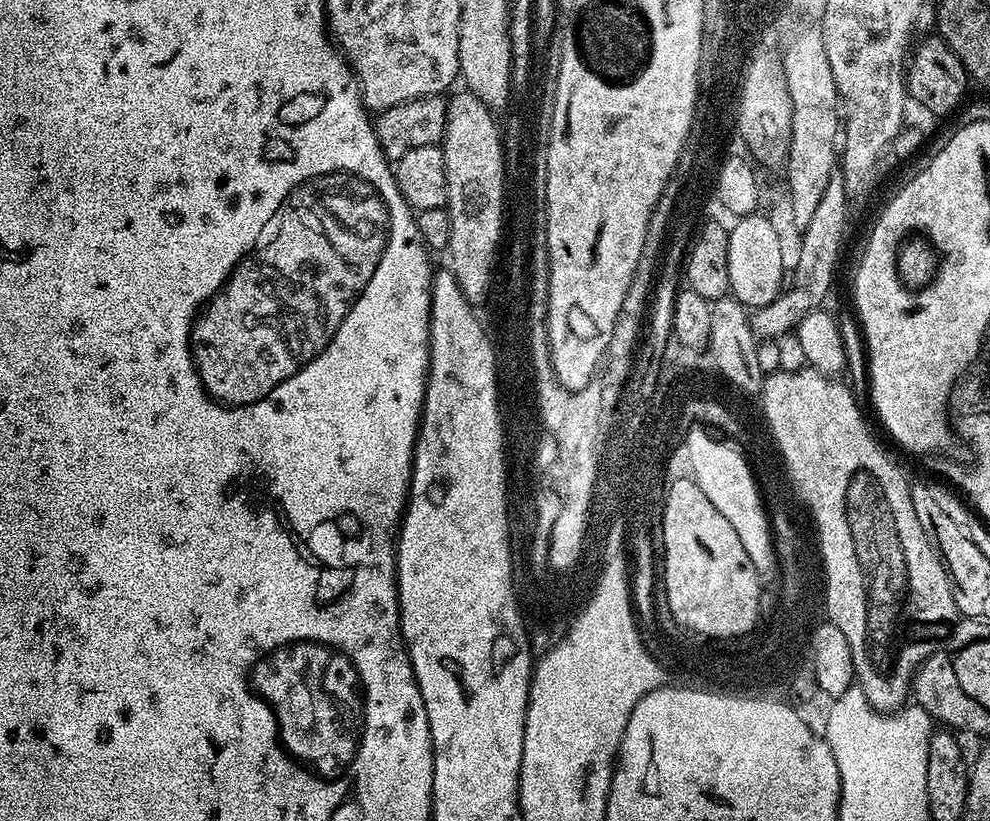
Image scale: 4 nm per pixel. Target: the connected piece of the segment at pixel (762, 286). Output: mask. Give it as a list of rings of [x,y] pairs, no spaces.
[[[761,214],[741,216],[731,225],[728,233],[728,287],[731,295],[744,305],[745,309],[764,308],[780,295],[786,284],[784,252],[780,249],[780,236],[776,228]]]

